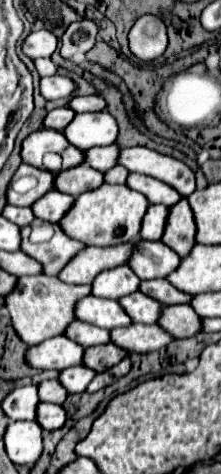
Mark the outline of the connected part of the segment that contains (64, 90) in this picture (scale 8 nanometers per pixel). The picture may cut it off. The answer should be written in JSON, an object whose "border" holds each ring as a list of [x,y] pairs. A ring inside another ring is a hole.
{"border":[[[49,76],[41,78],[41,94],[47,100],[57,100],[57,98],[69,98],[77,90],[77,84],[69,76]]]}

